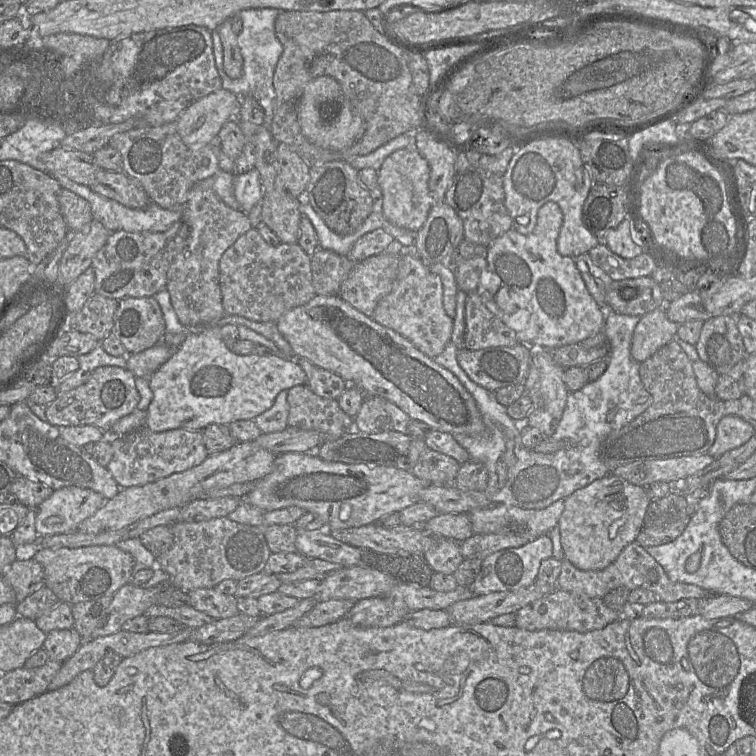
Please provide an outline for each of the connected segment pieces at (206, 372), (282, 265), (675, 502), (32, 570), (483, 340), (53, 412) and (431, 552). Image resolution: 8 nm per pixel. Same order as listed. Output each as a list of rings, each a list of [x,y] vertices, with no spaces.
[[[213,324],[191,330],[172,357],[149,377],[154,397],[147,409],[145,425],[151,431],[202,431],[211,424],[254,420],[271,408],[282,390],[307,383],[296,357],[237,355],[220,338],[220,328]]]
[[[252,227],[222,255],[219,263],[220,289],[226,315],[256,322],[273,322],[287,311],[307,304],[315,296],[311,256],[298,243],[269,245]]]
[[[671,491],[667,496],[650,502],[635,542],[644,549],[670,543],[684,531],[690,517],[687,513],[685,495]]]
[[[33,558],[15,560],[6,569],[4,579],[14,590],[17,601],[20,602],[43,583],[43,567]]]
[[[476,292],[467,293],[465,302],[465,348],[481,350],[490,347],[512,347],[517,343],[515,331],[491,313]]]
[[[118,366],[96,368],[86,383],[66,393],[59,393],[57,398],[47,405],[48,423],[58,428],[92,425],[104,433],[109,433],[118,420],[137,408],[141,397],[136,388],[135,378],[131,371]]]
[[[444,538],[433,539],[432,546],[423,554],[423,557],[434,572],[443,574],[454,574],[464,561],[460,550],[460,543]]]

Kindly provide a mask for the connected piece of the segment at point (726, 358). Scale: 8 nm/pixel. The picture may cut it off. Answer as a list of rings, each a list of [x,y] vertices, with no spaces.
[[[722,315],[704,321],[696,350],[718,375],[729,372],[747,356],[736,316]]]

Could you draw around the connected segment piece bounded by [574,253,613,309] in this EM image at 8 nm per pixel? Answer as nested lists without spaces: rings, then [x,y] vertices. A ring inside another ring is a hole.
[[[588,253],[581,254],[574,260],[590,295],[601,308],[606,309],[605,298],[613,280],[592,261]]]

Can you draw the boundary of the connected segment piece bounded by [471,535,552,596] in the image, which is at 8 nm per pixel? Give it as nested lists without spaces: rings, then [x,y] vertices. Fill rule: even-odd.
[[[548,535],[518,548],[503,549],[482,560],[482,568],[471,590],[474,596],[484,596],[494,592],[516,591],[535,583],[541,562],[552,557],[552,542]]]

